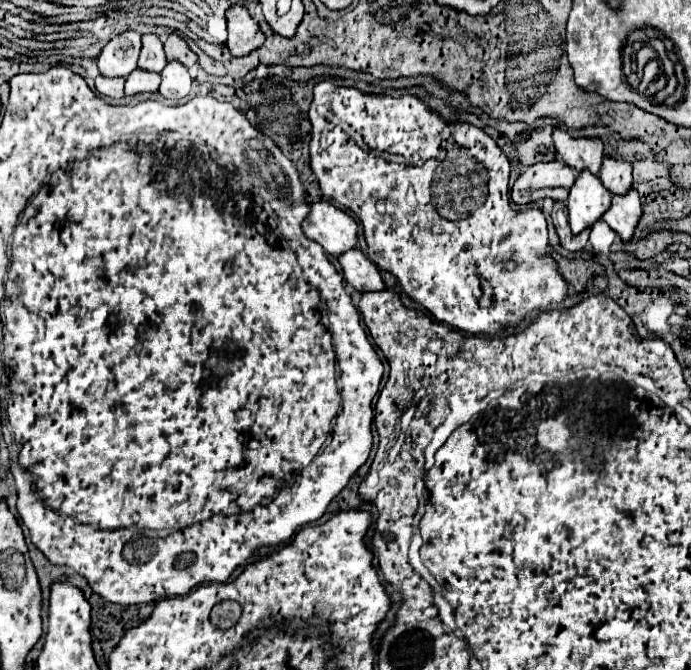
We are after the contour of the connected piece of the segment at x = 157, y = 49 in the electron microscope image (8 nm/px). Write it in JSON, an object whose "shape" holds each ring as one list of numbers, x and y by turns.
{"shape":[[147,33,143,35,143,47,141,47,141,55,139,55,139,67,147,69,147,71,161,71,165,67,167,59,165,59,165,51,163,51,163,43,155,33]]}

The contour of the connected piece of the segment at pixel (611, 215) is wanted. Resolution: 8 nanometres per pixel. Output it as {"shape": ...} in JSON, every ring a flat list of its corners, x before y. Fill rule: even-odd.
{"shape":[[629,189,625,197,613,195,611,207,605,211,603,221,617,231,617,235,623,241,629,241,633,237,633,229,641,217,641,201,635,189]]}

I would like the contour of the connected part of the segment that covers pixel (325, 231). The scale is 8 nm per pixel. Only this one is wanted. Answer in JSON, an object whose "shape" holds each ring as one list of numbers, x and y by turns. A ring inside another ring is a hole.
{"shape":[[331,201,309,203,309,215,301,223,303,233,337,257,357,245,357,223]]}

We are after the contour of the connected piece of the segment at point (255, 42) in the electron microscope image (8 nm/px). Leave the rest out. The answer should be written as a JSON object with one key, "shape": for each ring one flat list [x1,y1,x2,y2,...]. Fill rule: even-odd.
{"shape":[[231,5,225,15,227,15,227,31,229,31,227,47,231,55,241,57,261,47,265,35,243,5]]}

